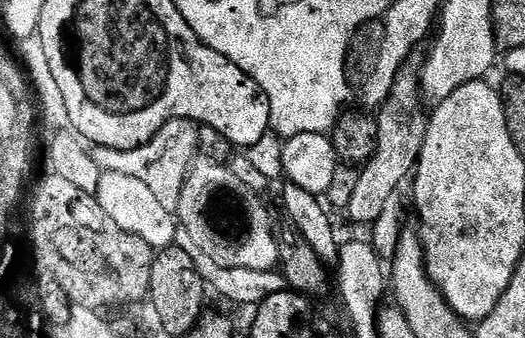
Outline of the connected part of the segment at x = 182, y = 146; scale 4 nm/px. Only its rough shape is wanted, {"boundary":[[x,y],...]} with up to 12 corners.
{"boundary":[[172,119],[131,151],[96,146],[105,172],[142,180],[175,213],[200,150],[199,127]]}

